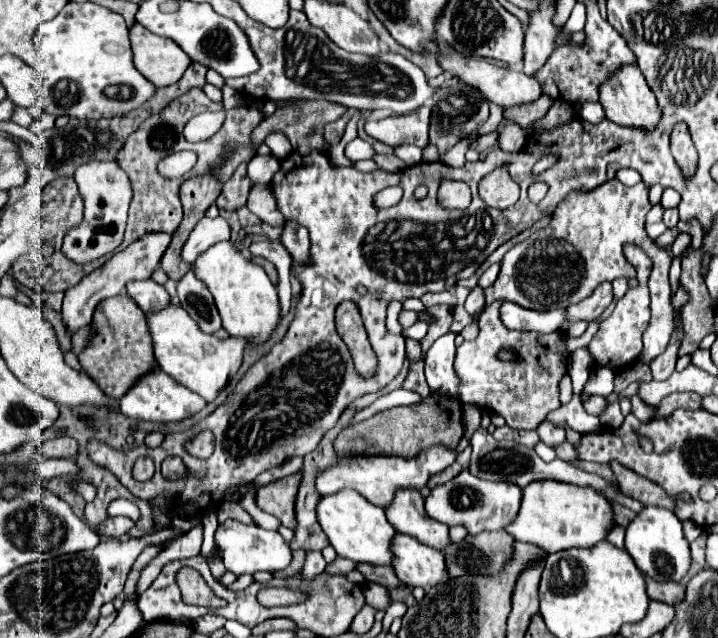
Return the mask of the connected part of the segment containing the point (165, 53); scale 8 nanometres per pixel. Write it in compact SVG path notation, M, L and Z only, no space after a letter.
M140 23L130 27L130 43L136 69L156 87L178 83L178 79L192 63L172 39L154 35L148 29L140 27Z

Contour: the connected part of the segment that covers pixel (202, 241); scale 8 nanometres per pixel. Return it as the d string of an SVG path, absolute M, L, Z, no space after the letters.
M204 217L204 219L198 221L194 231L190 233L190 237L184 243L180 255L186 263L192 265L210 245L214 245L218 241L224 241L224 239L230 239L228 223L222 217L216 217L216 219Z

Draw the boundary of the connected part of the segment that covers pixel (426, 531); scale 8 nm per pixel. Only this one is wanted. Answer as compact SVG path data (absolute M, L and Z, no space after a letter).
M398 491L392 505L386 509L386 517L398 533L412 535L414 539L420 539L420 543L428 543L428 547L436 547L438 551L444 551L444 547L452 543L448 527L428 517L424 511L424 497L420 491Z

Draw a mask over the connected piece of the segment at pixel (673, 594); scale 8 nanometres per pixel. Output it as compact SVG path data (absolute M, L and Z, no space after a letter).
M648 579L648 597L652 601L660 601L660 603L668 603L668 605L676 605L680 597L684 597L686 587L678 585L678 583L658 583L654 579Z

